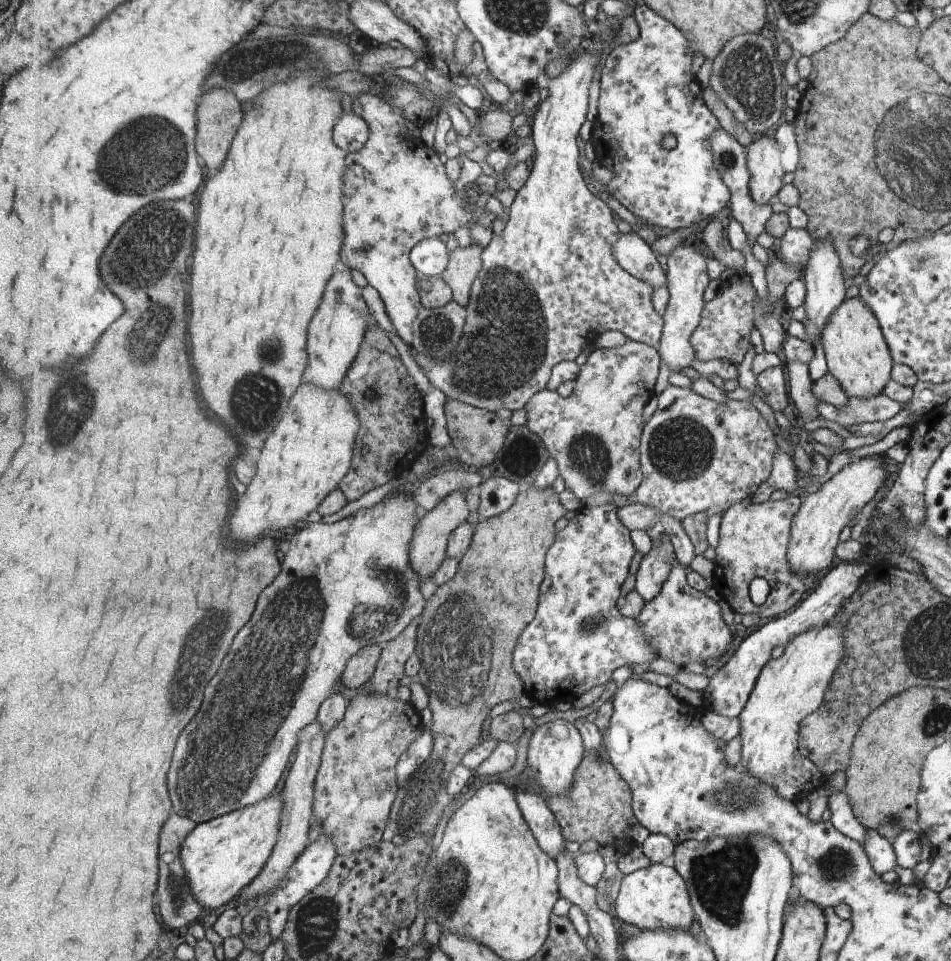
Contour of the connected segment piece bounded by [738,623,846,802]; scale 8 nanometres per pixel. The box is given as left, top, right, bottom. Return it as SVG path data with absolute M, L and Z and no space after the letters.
M830 623L801 634L785 647L781 657L776 660L773 658L763 668L755 689L743 713L739 716L741 758L738 765L742 770L750 771L750 774L756 778L762 779L764 784L774 787L774 790L783 799L796 802L798 799L810 795L816 789L826 787L827 776L815 762L800 752L800 731L802 730L802 721L824 704L827 690L845 658L846 646L843 630L838 625Z

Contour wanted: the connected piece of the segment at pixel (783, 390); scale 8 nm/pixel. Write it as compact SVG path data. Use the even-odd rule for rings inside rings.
M770 367L758 376L758 386L767 397L769 408L775 411L787 409L789 400L788 371L783 367Z

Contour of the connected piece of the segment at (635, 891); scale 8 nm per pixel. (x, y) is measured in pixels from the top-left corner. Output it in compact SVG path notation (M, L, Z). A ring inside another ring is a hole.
M651 863L646 868L625 875L622 879L616 914L623 922L646 929L687 929L698 921L691 903L686 880L674 868L662 863Z

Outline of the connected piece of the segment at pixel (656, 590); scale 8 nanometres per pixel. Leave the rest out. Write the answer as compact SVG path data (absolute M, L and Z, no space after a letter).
M662 534L662 544L653 546L640 562L636 590L649 603L662 594L665 582L674 568L675 552L669 536Z

